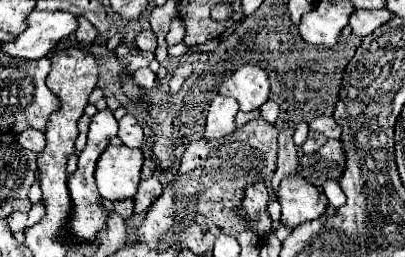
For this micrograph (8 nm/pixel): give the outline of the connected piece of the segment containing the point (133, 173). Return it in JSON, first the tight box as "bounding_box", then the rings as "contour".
{"bounding_box":[96,146,142,202],"contour":[[[108,146],[96,164],[96,186],[102,198],[112,202],[134,198],[140,182],[142,150],[128,146]]]}

